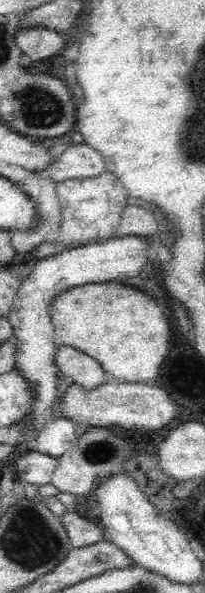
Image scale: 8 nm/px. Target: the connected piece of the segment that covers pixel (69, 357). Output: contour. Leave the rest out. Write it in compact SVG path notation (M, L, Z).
M63 346L55 352L54 362L58 372L64 375L70 382L95 389L105 383L103 369L86 353L78 351L69 346Z

